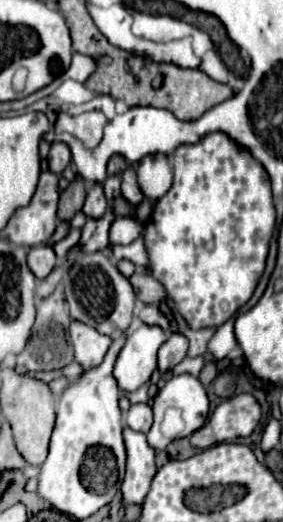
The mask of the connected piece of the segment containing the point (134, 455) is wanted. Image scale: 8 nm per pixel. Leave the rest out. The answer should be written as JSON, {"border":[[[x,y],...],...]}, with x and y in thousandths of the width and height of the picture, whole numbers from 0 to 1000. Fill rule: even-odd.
{"border":[[[452,818],[438,822],[438,845],[452,864],[445,914],[431,921],[438,967],[502,967],[551,910],[551,860],[523,856],[509,830],[466,826]]]}

